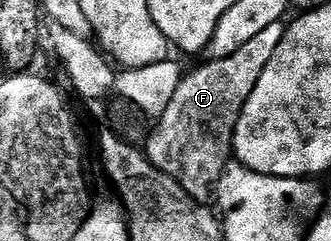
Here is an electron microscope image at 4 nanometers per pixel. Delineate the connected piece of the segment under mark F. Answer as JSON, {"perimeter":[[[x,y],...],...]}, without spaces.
{"perimeter":[[[284,21],[271,24],[271,28],[243,44],[239,52],[231,52],[226,58],[205,60],[198,70],[190,74],[188,71],[182,77],[171,104],[161,118],[156,119],[154,126],[157,127],[150,132],[143,153],[151,165],[174,178],[196,202],[205,204],[214,197],[216,184],[231,161],[233,133],[239,116],[251,92],[255,92],[259,76],[263,76],[267,60],[275,56],[275,48],[279,48],[286,29]]]}

